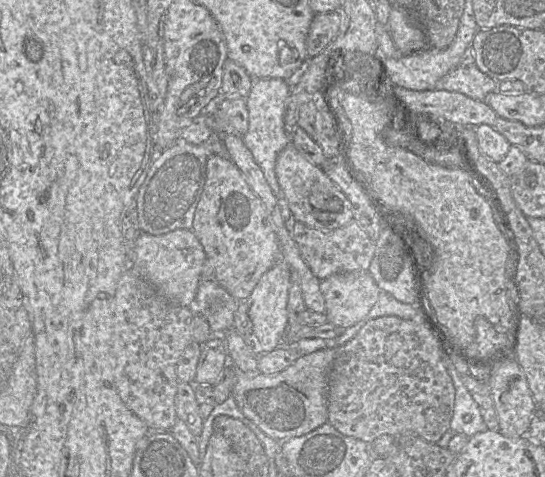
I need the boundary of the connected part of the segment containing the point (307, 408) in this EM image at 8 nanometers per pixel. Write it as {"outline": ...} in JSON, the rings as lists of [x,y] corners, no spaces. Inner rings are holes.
{"outline":[[[363,319],[344,329],[337,337],[326,340],[325,349],[300,356],[291,366],[275,375],[236,371],[232,396],[242,413],[265,434],[282,442],[307,434],[327,422],[327,381],[336,348],[354,338],[368,322]]]}

